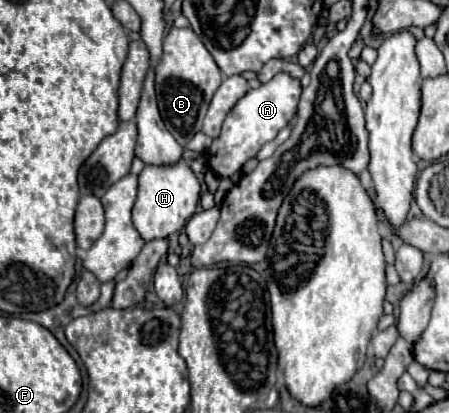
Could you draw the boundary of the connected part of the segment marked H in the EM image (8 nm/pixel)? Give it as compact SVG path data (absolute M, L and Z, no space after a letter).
M183 160L173 166L145 166L139 174L139 196L133 206L133 224L141 238L149 242L179 232L193 216L199 202L199 194L199 180Z

